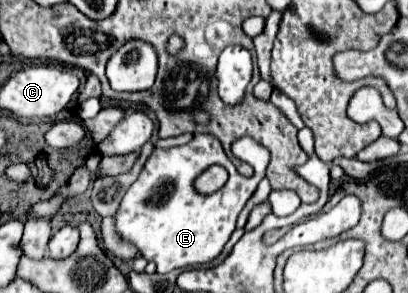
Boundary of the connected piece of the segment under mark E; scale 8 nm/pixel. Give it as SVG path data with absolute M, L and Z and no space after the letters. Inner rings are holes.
M198 133L188 145L170 149L156 147L146 159L138 179L126 191L118 211L114 213L116 233L124 241L134 243L146 261L154 261L158 265L158 273L212 263L228 243L236 229L238 213L256 191L260 179L265 177L270 161L270 152L247 136L234 141L231 151L252 168L253 155L256 155L252 177L244 177L234 169L218 139ZM210 165L226 167L230 179L220 191L202 195L194 189L194 179Z

